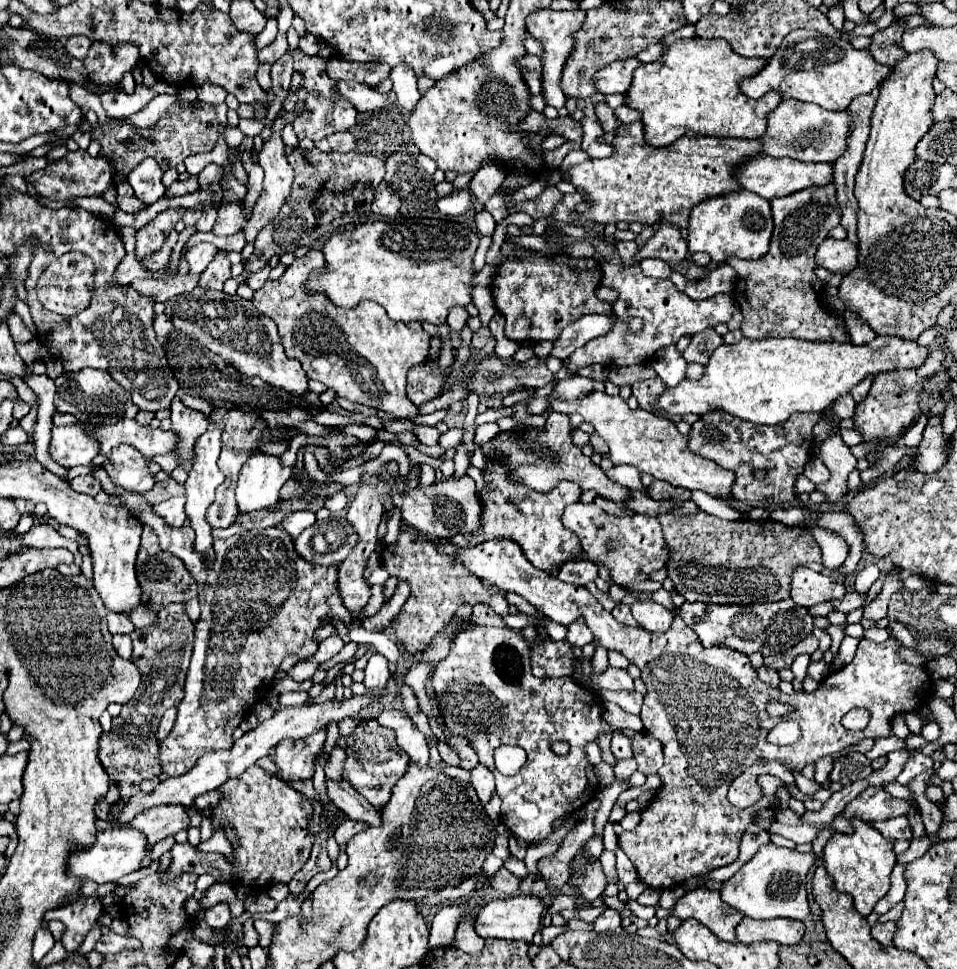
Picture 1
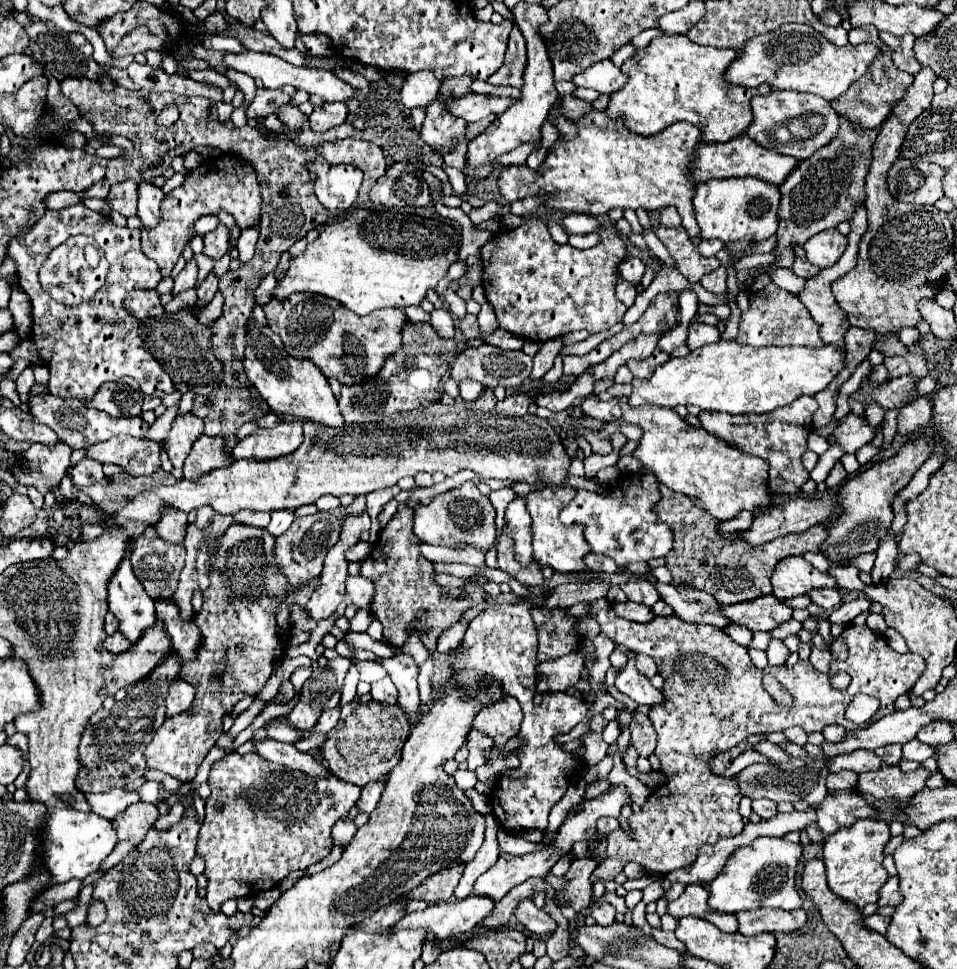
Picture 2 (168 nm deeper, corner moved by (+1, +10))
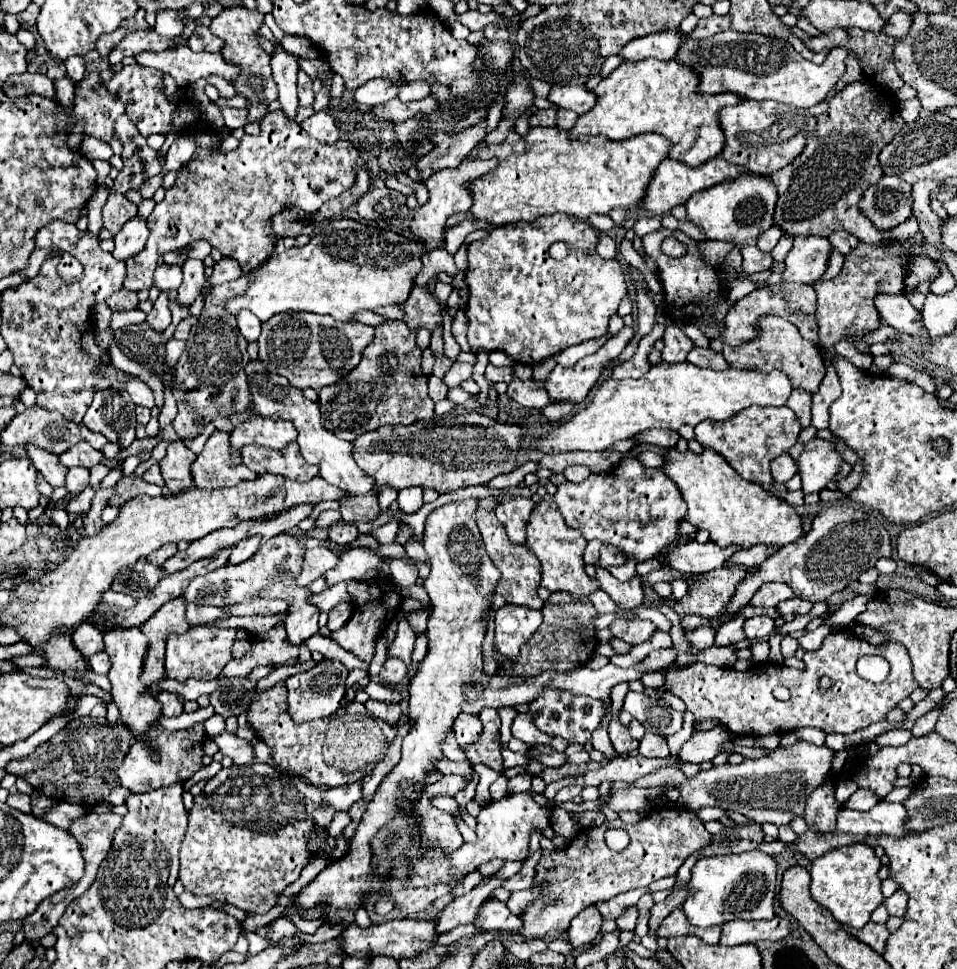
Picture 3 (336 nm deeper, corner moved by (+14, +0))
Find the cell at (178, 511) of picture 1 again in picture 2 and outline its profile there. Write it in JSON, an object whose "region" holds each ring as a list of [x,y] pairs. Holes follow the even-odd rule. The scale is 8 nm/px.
{"region":[[[164,508],[158,522],[158,536],[170,544],[182,544],[186,534],[186,514],[174,508]]]}

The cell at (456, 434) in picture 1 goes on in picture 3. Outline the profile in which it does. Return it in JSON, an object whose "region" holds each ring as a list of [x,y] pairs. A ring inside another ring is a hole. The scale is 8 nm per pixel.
{"region":[[[401,490],[397,502],[405,514],[417,512],[423,506],[423,490]]]}

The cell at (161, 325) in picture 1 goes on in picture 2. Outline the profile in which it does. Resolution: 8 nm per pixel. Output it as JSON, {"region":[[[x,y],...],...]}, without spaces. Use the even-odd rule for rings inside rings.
{"region":[[[134,290],[126,296],[124,308],[138,320],[158,318],[164,312],[164,306],[160,302],[160,296],[156,290]]]}

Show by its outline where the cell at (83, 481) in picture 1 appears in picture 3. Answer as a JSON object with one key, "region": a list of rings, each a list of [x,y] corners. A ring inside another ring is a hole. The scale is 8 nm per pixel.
{"region":[[[73,466],[67,472],[67,480],[65,480],[65,488],[71,494],[79,494],[89,486],[89,470],[81,468],[81,466]]]}

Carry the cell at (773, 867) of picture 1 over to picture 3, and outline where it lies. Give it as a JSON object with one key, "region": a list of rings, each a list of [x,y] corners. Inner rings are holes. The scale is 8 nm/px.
{"region":[[[761,850],[745,854],[729,854],[729,856],[711,856],[711,858],[703,856],[697,860],[691,872],[689,898],[681,908],[687,914],[689,922],[701,928],[725,924],[729,920],[775,918],[773,910],[775,876],[777,876],[775,858]]]}

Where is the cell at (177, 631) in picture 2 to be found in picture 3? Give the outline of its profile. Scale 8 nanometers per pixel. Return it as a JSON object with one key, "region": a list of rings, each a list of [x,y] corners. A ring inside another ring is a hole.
{"region":[[[189,628],[183,634],[171,632],[167,638],[167,658],[165,672],[167,678],[175,680],[213,680],[221,674],[223,666],[231,660],[231,644],[235,640],[235,630],[219,630],[219,628]]]}

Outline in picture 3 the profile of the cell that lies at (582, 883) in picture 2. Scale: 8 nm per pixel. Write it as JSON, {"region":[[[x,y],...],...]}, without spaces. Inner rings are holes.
{"region":[[[541,884],[541,886],[535,886],[533,890],[513,892],[511,898],[507,900],[507,906],[509,906],[509,910],[511,910],[513,914],[521,916],[521,914],[531,906],[531,904],[535,904],[535,900],[537,900],[545,890],[547,890],[547,888],[543,888],[543,884]]]}

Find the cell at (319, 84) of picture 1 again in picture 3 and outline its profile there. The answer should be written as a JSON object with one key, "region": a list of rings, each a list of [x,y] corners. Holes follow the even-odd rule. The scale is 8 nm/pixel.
{"region":[[[315,112],[313,116],[309,116],[305,122],[301,122],[301,128],[313,136],[315,140],[319,142],[325,142],[325,144],[331,144],[339,138],[339,132],[337,132],[337,124],[333,120],[333,116],[329,116],[327,112]]]}

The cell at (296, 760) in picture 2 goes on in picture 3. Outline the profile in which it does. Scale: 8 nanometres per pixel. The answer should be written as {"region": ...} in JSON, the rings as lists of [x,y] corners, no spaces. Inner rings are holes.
{"region":[[[227,732],[215,736],[213,740],[217,742],[223,756],[229,756],[233,760],[233,764],[241,766],[241,764],[253,764],[255,762],[255,752],[253,752],[251,742],[239,738],[239,736],[227,734]]]}

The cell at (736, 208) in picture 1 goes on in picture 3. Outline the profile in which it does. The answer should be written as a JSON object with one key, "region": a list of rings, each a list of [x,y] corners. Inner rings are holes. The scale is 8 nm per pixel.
{"region":[[[739,176],[737,180],[721,182],[713,188],[695,192],[685,208],[687,208],[687,220],[695,226],[699,226],[707,240],[721,240],[731,242],[733,246],[749,246],[757,242],[757,236],[763,234],[767,228],[773,226],[773,210],[777,202],[777,190],[773,188],[773,182],[767,176]]]}

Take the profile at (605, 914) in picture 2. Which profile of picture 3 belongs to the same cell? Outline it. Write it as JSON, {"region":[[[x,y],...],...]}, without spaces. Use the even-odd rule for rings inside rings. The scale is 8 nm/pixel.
{"region":[[[587,906],[583,912],[579,912],[573,918],[571,928],[567,930],[571,944],[579,946],[579,944],[593,942],[595,936],[599,934],[599,930],[601,930],[601,922],[603,922],[601,912],[595,906]]]}

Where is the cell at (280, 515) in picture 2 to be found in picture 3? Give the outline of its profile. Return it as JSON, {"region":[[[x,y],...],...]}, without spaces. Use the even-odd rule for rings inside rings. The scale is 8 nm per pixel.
{"region":[[[255,534],[255,536],[249,536],[249,538],[243,538],[241,542],[237,542],[237,546],[231,550],[231,556],[229,556],[229,564],[239,564],[239,562],[245,562],[247,558],[251,558],[261,546],[261,536]]]}

